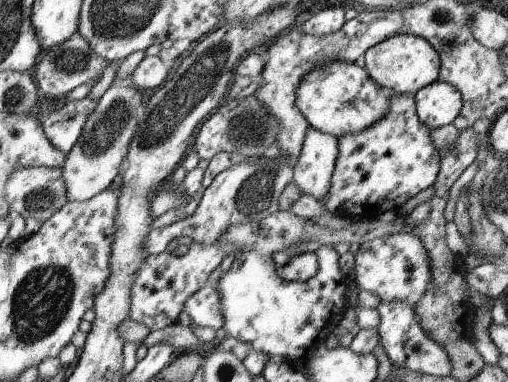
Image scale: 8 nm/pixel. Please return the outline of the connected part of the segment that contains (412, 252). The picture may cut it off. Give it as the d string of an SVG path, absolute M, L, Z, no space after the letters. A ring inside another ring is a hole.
M394 233L360 243L353 269L359 290L375 293L380 301L405 301L412 308L431 285L430 258L415 234Z

